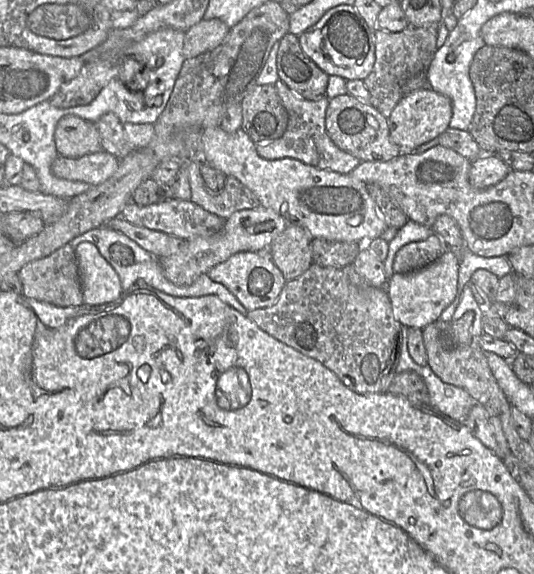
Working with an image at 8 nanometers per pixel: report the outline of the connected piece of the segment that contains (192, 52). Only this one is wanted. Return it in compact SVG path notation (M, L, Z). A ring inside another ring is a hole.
M218 18L202 19L185 32L183 43L184 58L197 57L219 46L230 27Z

